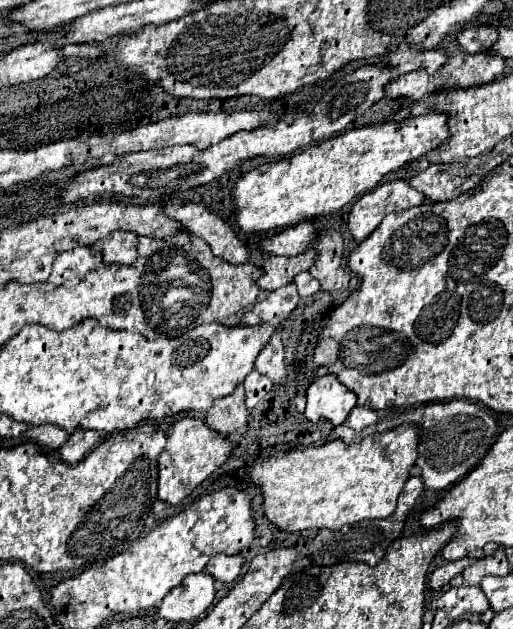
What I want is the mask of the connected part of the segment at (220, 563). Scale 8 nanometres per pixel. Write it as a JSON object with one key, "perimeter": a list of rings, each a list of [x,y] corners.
{"perimeter":[[[215,555],[207,563],[207,573],[217,581],[233,583],[233,581],[239,579],[241,567],[243,567],[243,557],[241,555]]]}

